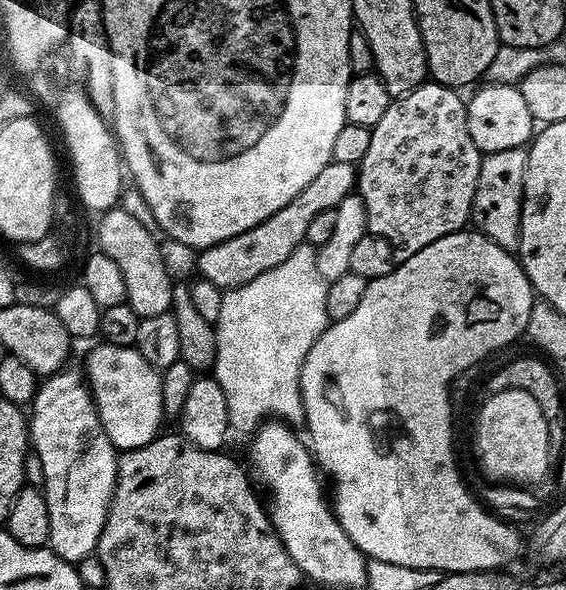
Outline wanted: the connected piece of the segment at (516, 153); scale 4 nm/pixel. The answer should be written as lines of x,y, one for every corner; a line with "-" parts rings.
520,147
485,155
481,160
471,223
504,251
517,250
517,238
521,228
521,194
528,160
528,154

